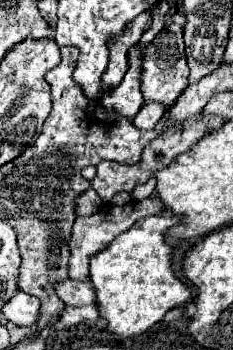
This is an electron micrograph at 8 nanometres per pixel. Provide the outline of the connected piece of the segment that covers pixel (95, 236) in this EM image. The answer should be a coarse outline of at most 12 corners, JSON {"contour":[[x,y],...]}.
{"contour":[[157,197],[101,205],[77,217],[69,277],[91,283],[91,255],[137,219],[163,213]]}

